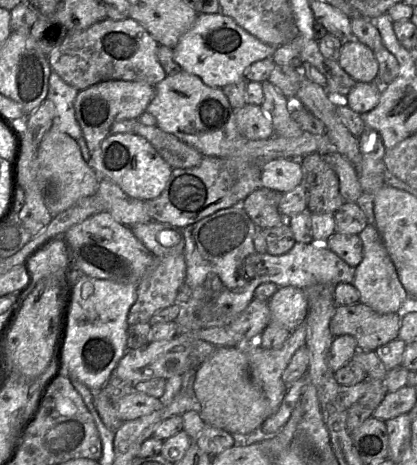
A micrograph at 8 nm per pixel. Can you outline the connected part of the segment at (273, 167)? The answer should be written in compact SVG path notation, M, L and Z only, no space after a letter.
M278 158L267 163L262 170L261 186L287 193L302 183L303 169L296 159Z

